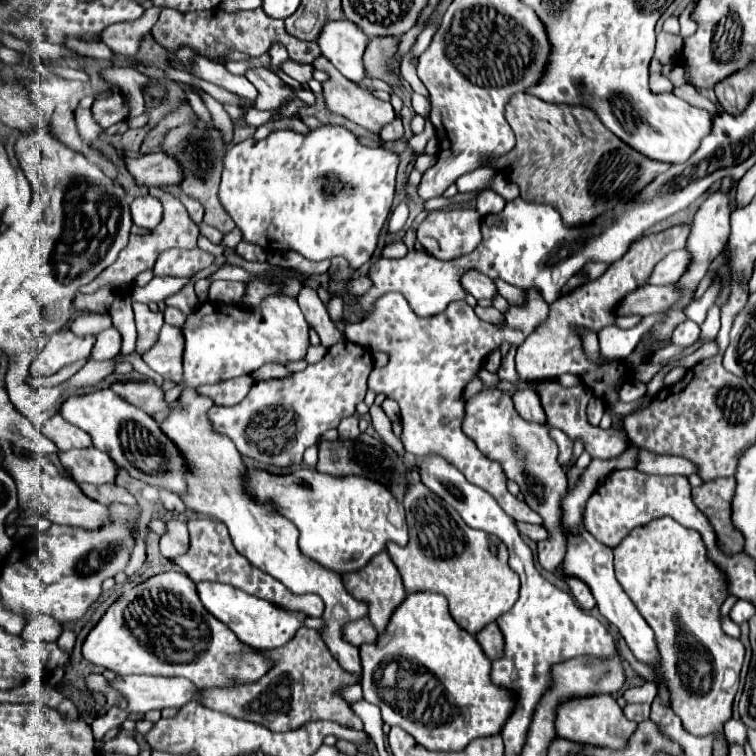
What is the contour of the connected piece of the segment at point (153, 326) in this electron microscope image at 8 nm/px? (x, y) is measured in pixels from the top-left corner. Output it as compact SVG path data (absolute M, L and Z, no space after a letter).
M133 302L133 312L135 312L135 322L137 322L137 354L147 352L159 336L161 320L159 312L151 312L147 304Z

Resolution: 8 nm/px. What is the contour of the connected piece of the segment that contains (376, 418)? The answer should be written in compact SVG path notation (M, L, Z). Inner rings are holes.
M371 406L371 410L369 410L369 414L371 414L371 424L373 424L373 428L377 430L377 434L383 438L383 442L385 444L389 444L399 456L403 456L403 446L401 446L401 442L399 442L399 438L395 438L395 434L391 432L391 422L389 422L389 418L387 418L387 414L383 412L383 408L381 406Z

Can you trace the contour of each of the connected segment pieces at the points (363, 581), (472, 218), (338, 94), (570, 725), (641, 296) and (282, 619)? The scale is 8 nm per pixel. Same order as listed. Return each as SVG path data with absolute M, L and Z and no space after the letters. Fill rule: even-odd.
M387 552L377 554L377 556L369 562L369 566L365 566L363 570L359 570L357 574L345 574L343 580L345 580L347 590L349 590L355 598L369 602L369 620L371 620L371 624L375 626L375 630L377 630L379 634L383 634L383 630L387 630L387 622L391 620L393 610L397 610L397 608L401 606L403 598L407 598L407 592L405 592L405 588L403 588L401 576L399 576L395 564L391 562L389 554L387 554Z
M475 210L429 212L417 230L417 238L439 260L461 258L481 243L481 220Z
M321 55L313 62L313 66L315 66L317 70L325 70L325 72L331 76L327 82L323 82L323 94L325 94L325 100L327 100L327 108L329 108L331 112L335 112L335 114L341 114L341 116L353 120L355 124L359 124L359 126L363 126L363 128L367 128L369 132L373 132L373 134L379 136L379 132L383 130L383 126L387 126L389 122L395 120L393 106L391 106L389 102L377 100L369 90L363 90L363 88L359 88L357 84L345 80L328 61L329 60Z
M609 694L577 698L561 704L557 710L557 724L555 724L557 736L561 738L567 738L571 742L583 742L587 746L607 746L609 750L621 750L623 746L627 746L627 738L631 738L635 726L637 724L625 718L623 708Z
M675 284L667 286L643 286L631 294L625 296L625 300L619 304L617 314L627 316L627 314L639 314L639 316L649 316L667 310L671 302L679 302L679 290L675 290Z
M197 582L197 594L203 602L203 608L209 614L213 614L217 620L227 624L241 642L257 650L269 650L287 644L295 636L295 632L303 626L303 618L305 618L303 612L281 610L267 600L255 598L243 590L235 590L235 586L227 586L219 582Z

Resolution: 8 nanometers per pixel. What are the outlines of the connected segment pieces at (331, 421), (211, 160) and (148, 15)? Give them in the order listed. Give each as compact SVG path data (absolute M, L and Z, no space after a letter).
M343 316L339 320L333 320L333 324L341 332L341 340L335 342L319 362L309 364L305 370L293 372L281 380L255 382L251 386L249 394L239 404L213 406L209 410L213 428L219 430L219 434L229 436L243 456L249 456L261 464L277 464L277 466L299 464L303 460L303 452L309 446L313 446L323 432L337 428L343 418L355 414L355 406L365 398L365 392L367 392L367 376L373 370L373 356L371 356L369 348L359 346L359 344L351 342L349 338L345 338L343 328L347 322Z
M201 118L189 120L163 134L161 150L165 154L171 154L179 162L183 176L185 176L181 182L181 190L187 196L191 196L203 204L205 224L215 226L223 234L231 232L235 228L235 222L229 218L229 214L223 210L223 206L217 200L217 190L219 190L219 182L221 182L221 172L223 172L223 154L227 152L227 144L223 140L221 130L215 126L205 126Z
M153 6L149 10L143 12L141 18L137 18L135 22L119 22L119 24L111 24L107 26L107 30L103 30L101 40L117 54L125 56L125 58L135 58L139 52L139 46L143 42L143 36L151 32L157 16L159 16L161 8Z

